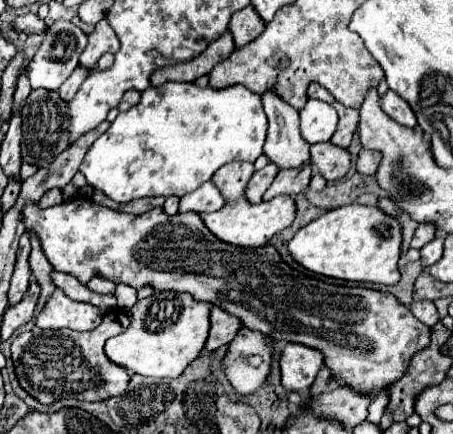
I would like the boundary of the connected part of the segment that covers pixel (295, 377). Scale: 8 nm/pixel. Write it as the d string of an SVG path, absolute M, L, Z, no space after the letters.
M288 342L280 358L282 386L286 390L296 390L296 392L310 388L322 362L324 362L324 354L320 354L320 350L308 348L304 344Z

